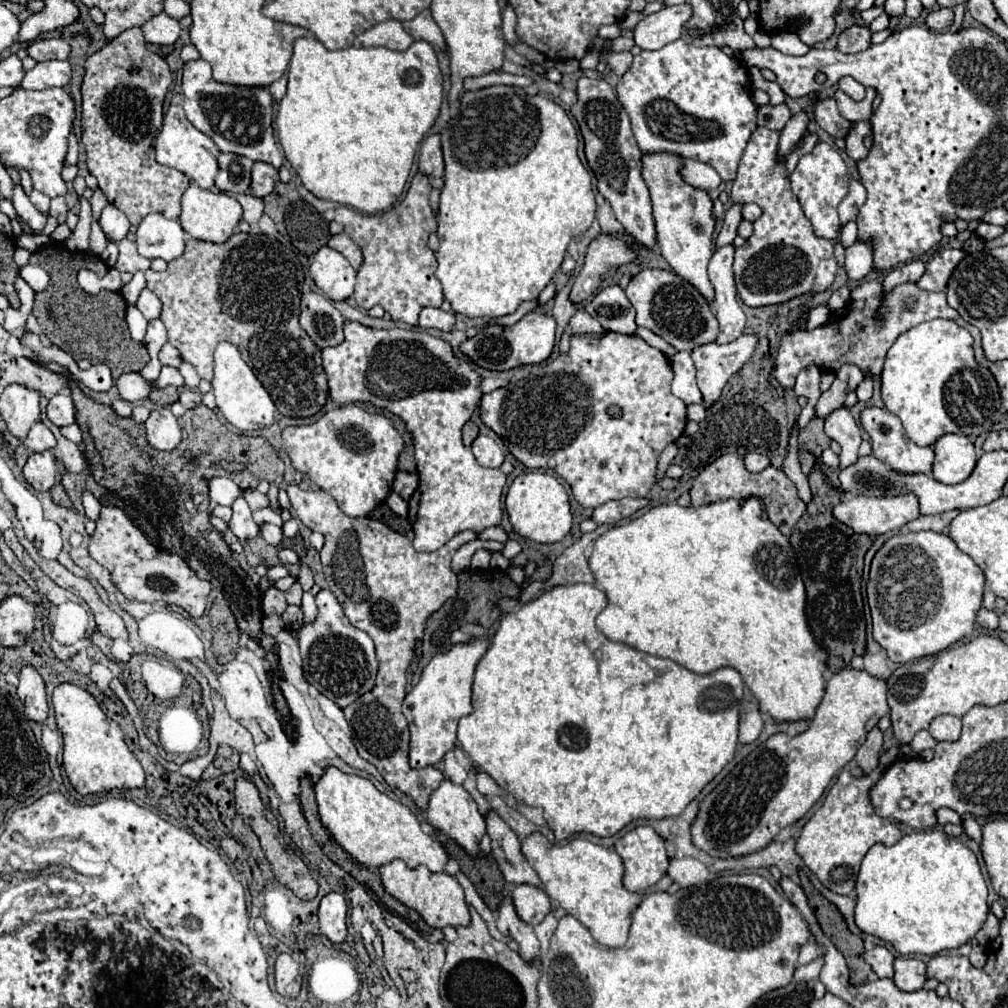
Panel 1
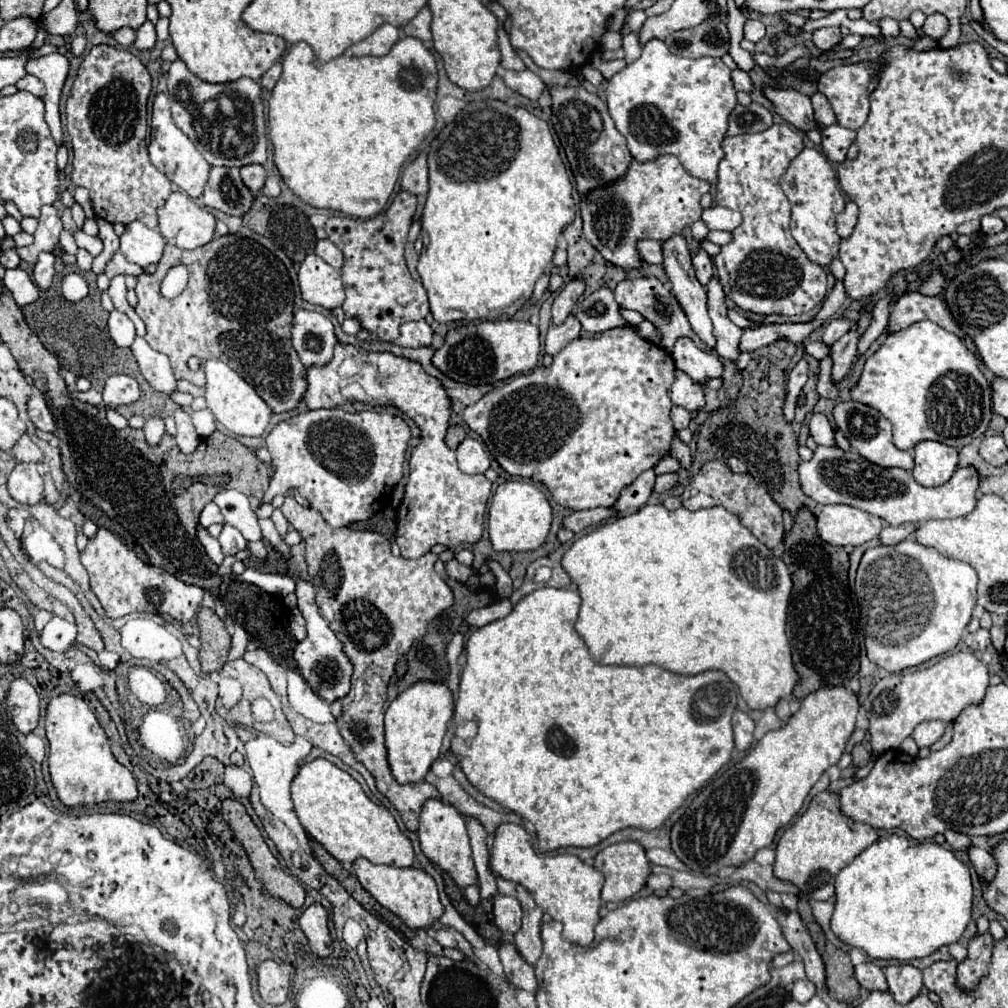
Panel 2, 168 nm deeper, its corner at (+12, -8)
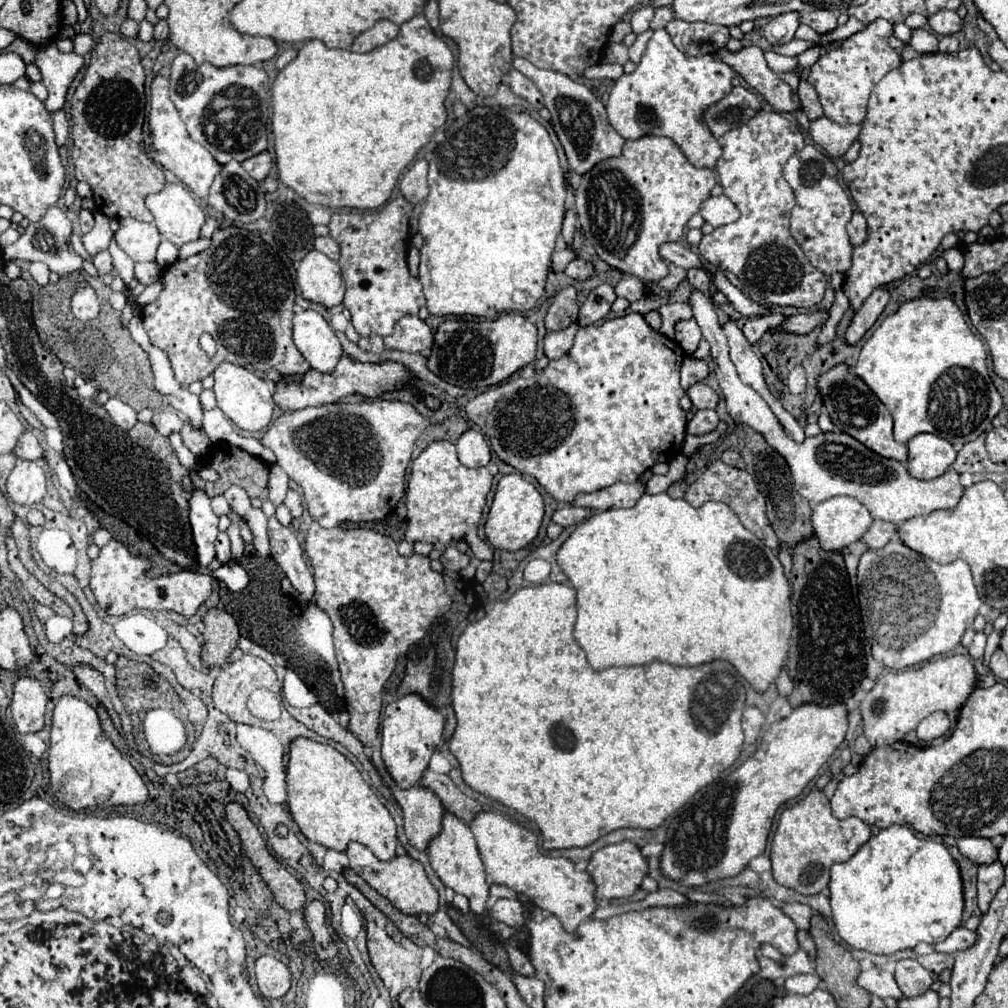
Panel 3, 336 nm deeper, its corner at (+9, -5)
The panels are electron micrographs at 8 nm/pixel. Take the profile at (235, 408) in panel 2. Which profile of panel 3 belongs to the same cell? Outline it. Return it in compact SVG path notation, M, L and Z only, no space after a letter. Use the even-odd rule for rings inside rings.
M221 362L215 372L213 372L213 378L215 378L215 386L213 386L213 392L215 392L215 398L217 398L217 406L223 410L223 414L235 422L235 426L239 426L241 430L247 430L247 432L261 432L263 436L265 432L269 430L269 426L274 422L273 420L273 408L275 408L275 400L273 400L273 386L269 382L265 382L263 378L255 376L253 372L241 368L241 366L235 366L231 362Z

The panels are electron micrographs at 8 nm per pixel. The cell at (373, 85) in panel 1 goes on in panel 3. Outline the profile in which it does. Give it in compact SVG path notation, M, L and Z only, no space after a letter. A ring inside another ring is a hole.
M421 14L415 16L413 20L405 22L395 40L391 40L385 46L379 46L371 52L365 52L365 54L357 54L351 50L329 50L321 40L309 40L307 44L303 44L299 48L297 58L279 72L279 76L273 82L273 90L271 90L271 94L273 94L271 128L275 134L275 156L277 156L279 182L293 188L309 204L331 206L331 208L359 208L359 210L375 210L375 208L383 206L389 200L399 174L413 162L417 150L421 146L425 146L429 142L429 138L433 136L433 132L439 126L443 126L447 120L443 100L447 98L447 92L451 86L451 68L453 68L451 50L447 48L447 44L441 38L437 38L437 34L431 30L425 16L421 16Z

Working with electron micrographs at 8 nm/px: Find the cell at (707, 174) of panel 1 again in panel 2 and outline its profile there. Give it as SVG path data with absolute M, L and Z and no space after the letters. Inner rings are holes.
M658 155L646 163L632 159L624 177L582 195L584 237L608 263L624 271L640 269L642 257L636 243L640 239L670 239L682 233L684 227L700 219L700 197L710 189L708 181L686 173L674 155Z

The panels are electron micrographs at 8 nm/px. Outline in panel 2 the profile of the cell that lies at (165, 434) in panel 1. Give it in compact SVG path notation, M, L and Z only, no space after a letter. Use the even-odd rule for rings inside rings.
M148 417L146 419L146 425L144 425L144 435L146 435L146 441L150 445L158 445L160 437L164 435L164 421L162 417Z

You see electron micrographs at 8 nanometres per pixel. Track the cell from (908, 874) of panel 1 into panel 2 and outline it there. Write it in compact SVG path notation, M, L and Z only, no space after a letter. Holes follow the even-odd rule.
M892 833L864 849L850 865L836 875L836 907L830 927L836 937L864 949L872 959L910 961L934 953L942 945L956 943L972 917L972 883L968 867L954 857L952 851L934 841L908 841L908 837Z

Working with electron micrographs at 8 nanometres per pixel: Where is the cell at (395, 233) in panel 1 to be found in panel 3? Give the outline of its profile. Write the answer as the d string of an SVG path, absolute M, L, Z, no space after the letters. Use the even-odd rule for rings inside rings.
M397 196L375 212L343 212L331 216L329 232L341 246L339 266L347 286L343 306L351 312L351 322L359 336L389 336L403 316L415 316L425 304L421 282L407 268L411 210L413 204Z

